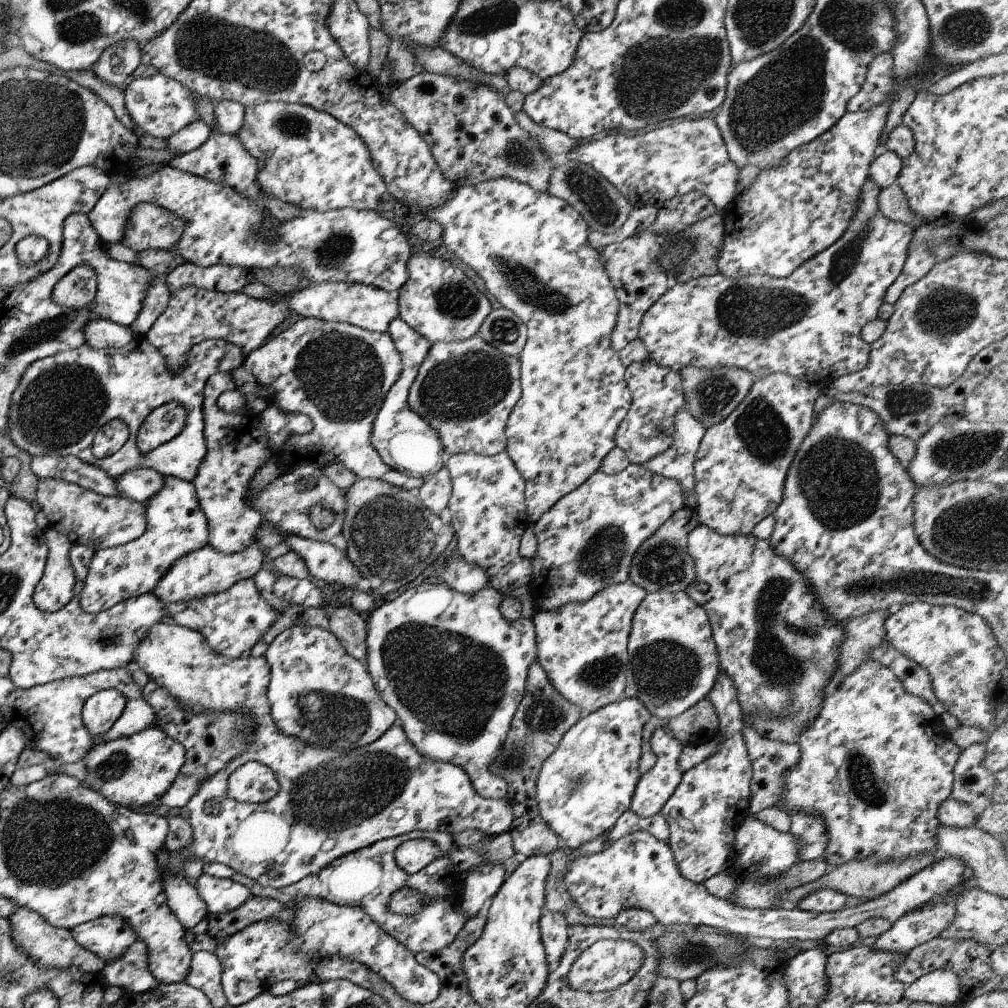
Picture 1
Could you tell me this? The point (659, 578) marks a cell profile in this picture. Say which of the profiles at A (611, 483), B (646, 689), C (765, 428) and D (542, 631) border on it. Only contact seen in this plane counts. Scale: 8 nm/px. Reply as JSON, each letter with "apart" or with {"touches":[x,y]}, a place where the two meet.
{"A":{"touches":[650,534]},"B":{"touches":[664,590]},"C":{"touches":[696,506]},"D":{"touches":[636,585]}}

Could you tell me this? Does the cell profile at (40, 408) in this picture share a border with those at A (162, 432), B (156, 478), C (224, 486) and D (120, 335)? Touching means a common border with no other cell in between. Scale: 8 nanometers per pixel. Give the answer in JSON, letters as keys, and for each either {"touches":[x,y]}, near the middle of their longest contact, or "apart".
{"A":{"touches":[166,440]},"B":{"touches":[140,468]},"C":{"touches":[202,419]},"D":{"touches":[106,347]}}

